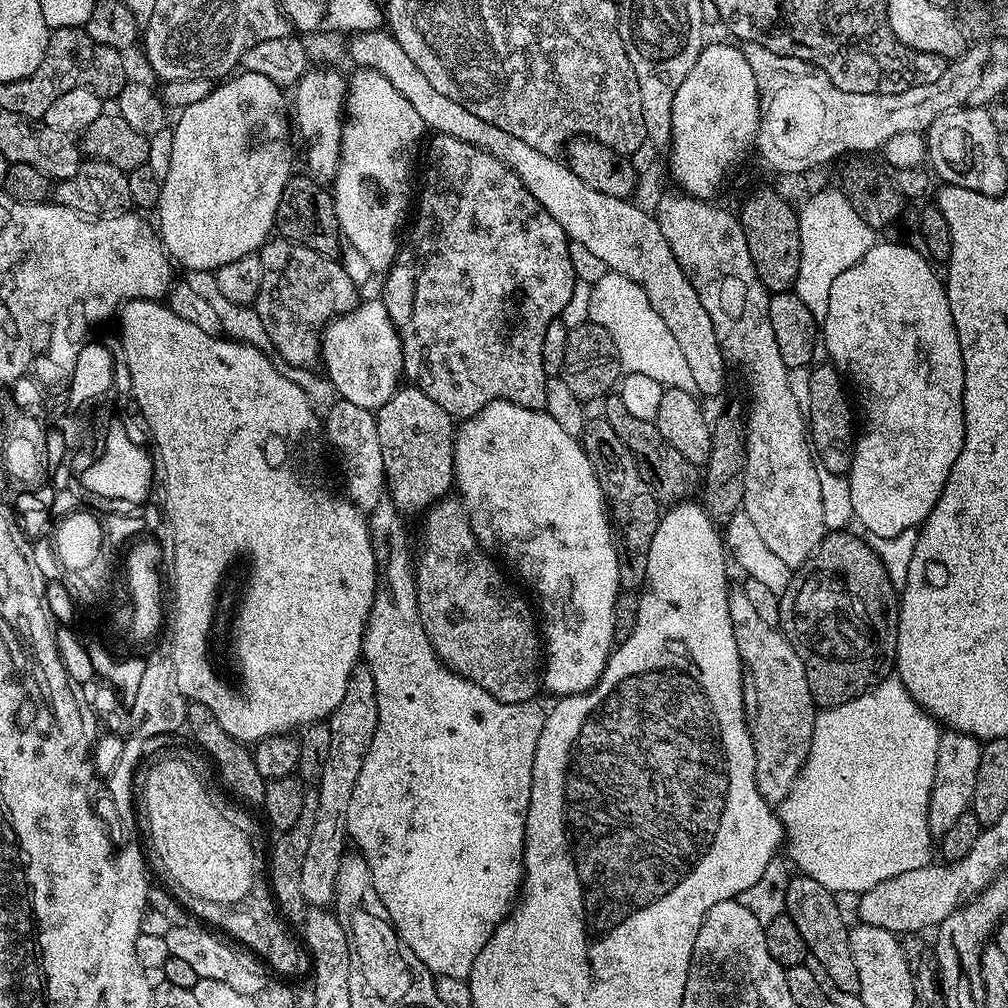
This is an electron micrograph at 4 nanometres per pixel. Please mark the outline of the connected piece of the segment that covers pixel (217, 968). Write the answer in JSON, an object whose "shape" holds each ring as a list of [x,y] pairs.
{"shape":[[[199,926],[196,929],[173,927],[165,934],[164,941],[168,955],[187,962],[201,980],[214,978],[214,982],[226,982],[226,986],[230,986],[233,990],[254,997],[258,994],[258,990],[263,990],[270,982],[270,969],[259,956],[254,955],[249,948],[243,948],[207,927]]]}

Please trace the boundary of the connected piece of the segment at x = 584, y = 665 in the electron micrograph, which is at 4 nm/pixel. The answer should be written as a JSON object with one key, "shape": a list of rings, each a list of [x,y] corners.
{"shape":[[[495,400],[490,402],[483,410],[474,416],[461,419],[454,432],[452,442],[454,446],[454,481],[455,491],[462,497],[465,512],[468,513],[468,521],[476,541],[481,548],[489,554],[495,554],[501,561],[505,560],[510,567],[516,568],[516,572],[536,591],[540,599],[540,608],[544,611],[542,616],[542,648],[546,653],[546,663],[542,668],[542,684],[545,689],[553,692],[553,697],[577,696],[588,692],[602,678],[604,667],[608,665],[608,657],[612,655],[614,641],[614,602],[621,591],[618,578],[618,558],[616,557],[616,544],[614,543],[614,529],[610,523],[610,517],[606,511],[604,492],[600,489],[598,478],[592,469],[590,458],[584,452],[584,445],[577,437],[566,434],[554,418],[546,410],[539,408],[527,408],[521,404],[515,404],[509,400]]]}

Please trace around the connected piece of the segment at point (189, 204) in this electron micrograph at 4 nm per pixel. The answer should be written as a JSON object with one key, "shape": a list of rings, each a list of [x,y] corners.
{"shape":[[[241,71],[217,83],[202,102],[186,106],[177,115],[180,117],[176,128],[171,129],[170,170],[160,186],[158,235],[168,256],[184,270],[215,272],[226,266],[226,262],[259,253],[273,235],[282,190],[294,175],[294,132],[290,127],[290,104],[284,101],[284,92],[281,85],[262,78],[262,74]]]}

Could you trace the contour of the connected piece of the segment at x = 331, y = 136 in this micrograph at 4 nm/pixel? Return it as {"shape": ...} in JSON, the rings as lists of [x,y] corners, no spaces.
{"shape":[[[312,66],[294,85],[294,128],[298,140],[304,143],[304,164],[307,175],[325,186],[336,178],[340,161],[340,143],[344,125],[344,101],[348,98],[348,82],[345,73],[336,72],[332,66]]]}

